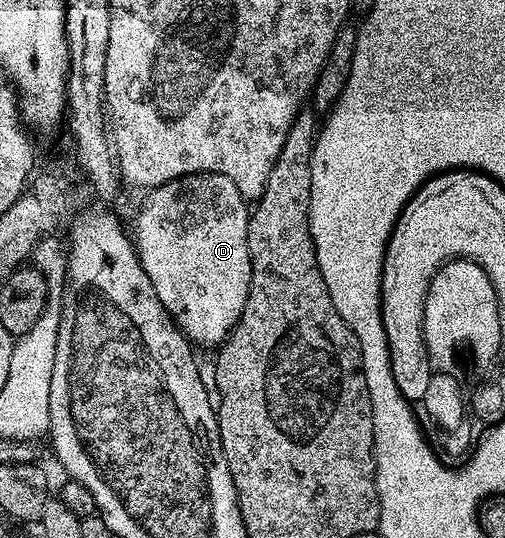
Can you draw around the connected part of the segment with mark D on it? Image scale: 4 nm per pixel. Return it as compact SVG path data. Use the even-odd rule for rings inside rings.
M197 172L191 176L182 176L179 180L173 180L153 189L147 196L150 197L143 202L142 209L139 210L138 217L134 220L134 232L132 228L132 241L135 251L138 253L138 261L144 266L144 274L148 274L148 278L152 282L152 290L156 290L156 298L160 298L164 310L173 316L175 324L182 329L187 340L195 345L221 345L236 326L236 322L244 310L244 302L248 302L250 275L252 274L252 262L248 254L248 222L251 213L248 202L240 194L240 190L236 190L236 185L230 179L224 178L224 174L216 174L215 172Z

